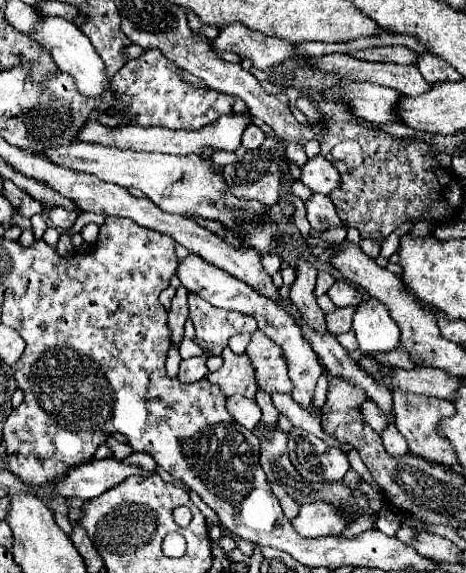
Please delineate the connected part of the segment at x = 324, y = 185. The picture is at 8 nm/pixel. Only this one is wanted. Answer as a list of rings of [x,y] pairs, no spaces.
[[[323,156],[309,158],[301,166],[301,178],[299,178],[311,192],[329,194],[339,186],[339,174],[333,168],[331,162],[327,162]]]

